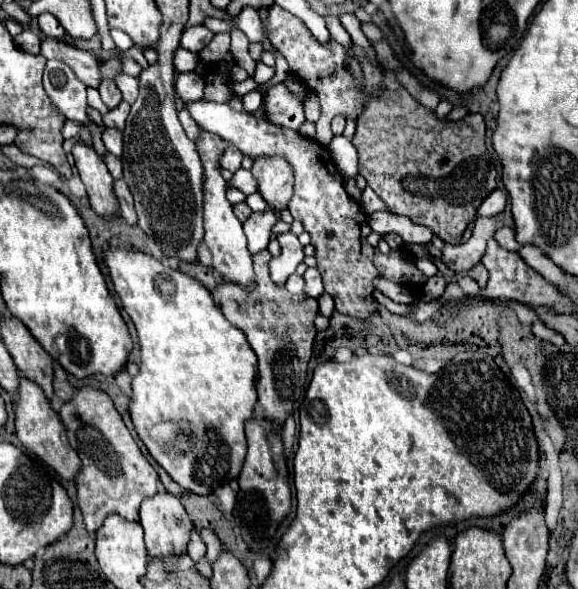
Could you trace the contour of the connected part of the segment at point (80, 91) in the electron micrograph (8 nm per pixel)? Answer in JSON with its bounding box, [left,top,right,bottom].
[43,61,89,125]

